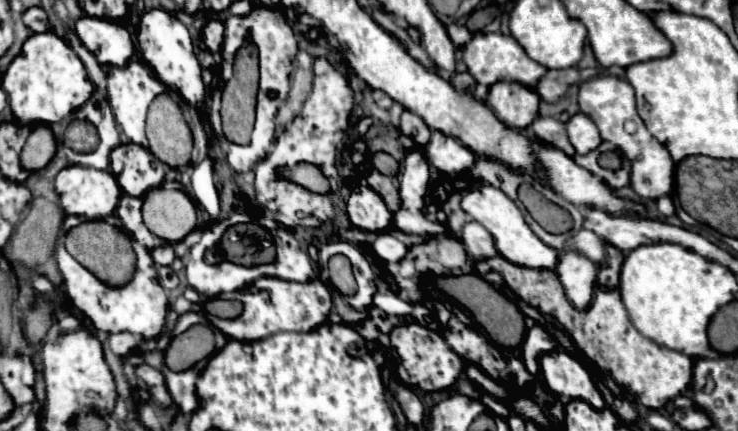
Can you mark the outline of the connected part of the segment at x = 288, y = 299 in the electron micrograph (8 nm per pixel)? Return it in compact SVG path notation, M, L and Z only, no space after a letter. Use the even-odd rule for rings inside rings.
M259 278L255 280L247 290L239 292L229 292L223 294L223 298L231 300L241 300L243 302L243 314L233 320L223 320L217 316L207 314L209 322L221 330L225 336L239 340L239 342L253 342L253 340L263 340L271 334L293 330L293 332L309 332L321 324L327 322L329 312L333 308L333 298L327 286L321 280L311 280L311 282L287 282L281 278Z

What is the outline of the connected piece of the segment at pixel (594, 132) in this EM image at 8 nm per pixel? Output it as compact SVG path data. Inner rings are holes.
M583 112L573 114L565 126L567 126L569 140L575 146L577 154L587 154L587 152L595 150L603 142L601 136L599 136L599 128Z

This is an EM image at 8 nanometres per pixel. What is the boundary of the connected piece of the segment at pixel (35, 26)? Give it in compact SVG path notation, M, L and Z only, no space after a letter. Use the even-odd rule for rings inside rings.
M41 6L25 10L23 20L25 20L25 24L27 24L33 32L47 32L47 30L51 30L49 16L47 16L47 12L45 12Z

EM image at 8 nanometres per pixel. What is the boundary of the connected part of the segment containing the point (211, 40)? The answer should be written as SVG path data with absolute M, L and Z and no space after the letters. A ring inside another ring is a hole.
M211 20L205 24L201 34L206 48L209 48L213 54L217 54L221 50L221 44L223 44L223 24L217 20Z

